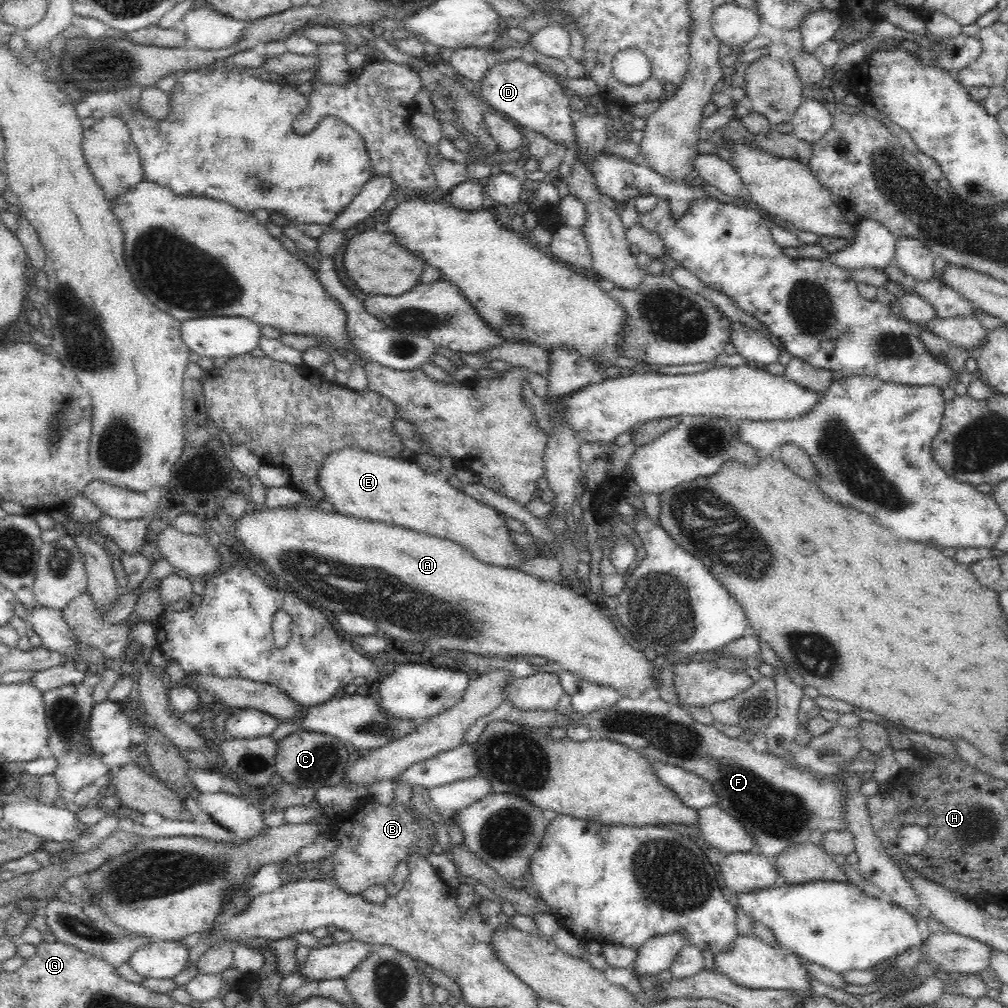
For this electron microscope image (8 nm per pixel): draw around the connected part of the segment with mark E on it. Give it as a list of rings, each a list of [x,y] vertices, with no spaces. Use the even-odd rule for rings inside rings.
[[[358,448],[332,452],[318,472],[319,486],[336,513],[402,526],[461,544],[476,560],[503,568],[526,561],[510,541],[504,514],[452,487],[440,473],[428,474],[414,460],[380,456]]]

